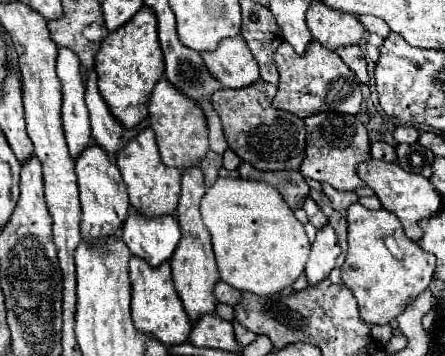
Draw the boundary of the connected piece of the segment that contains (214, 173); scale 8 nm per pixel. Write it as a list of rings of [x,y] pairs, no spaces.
[[[210,151],[210,155],[206,155],[206,157],[198,163],[198,167],[200,167],[202,173],[204,173],[204,183],[210,187],[210,185],[214,185],[216,177],[218,177],[218,171],[220,171],[220,167],[222,167],[222,155]]]

